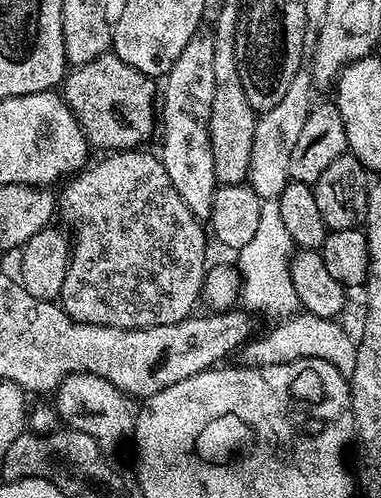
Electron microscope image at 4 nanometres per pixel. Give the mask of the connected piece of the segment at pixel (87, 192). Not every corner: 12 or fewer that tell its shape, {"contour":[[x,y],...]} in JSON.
{"contour":[[155,151],[67,181],[58,303],[79,324],[193,315],[206,228]]}

